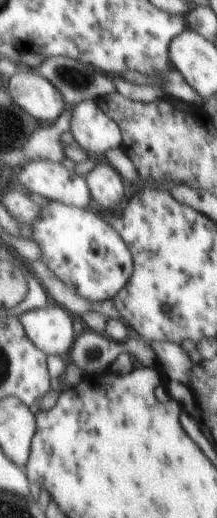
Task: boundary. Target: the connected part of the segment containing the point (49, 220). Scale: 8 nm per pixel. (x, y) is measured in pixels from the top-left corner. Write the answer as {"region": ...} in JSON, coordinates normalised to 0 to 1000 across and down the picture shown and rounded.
{"region":[[[221,388],[134,436],[157,467],[194,486],[194,506],[323,558],[401,581],[525,579],[604,539],[618,508],[590,473],[535,442],[452,413],[392,402]]]}

